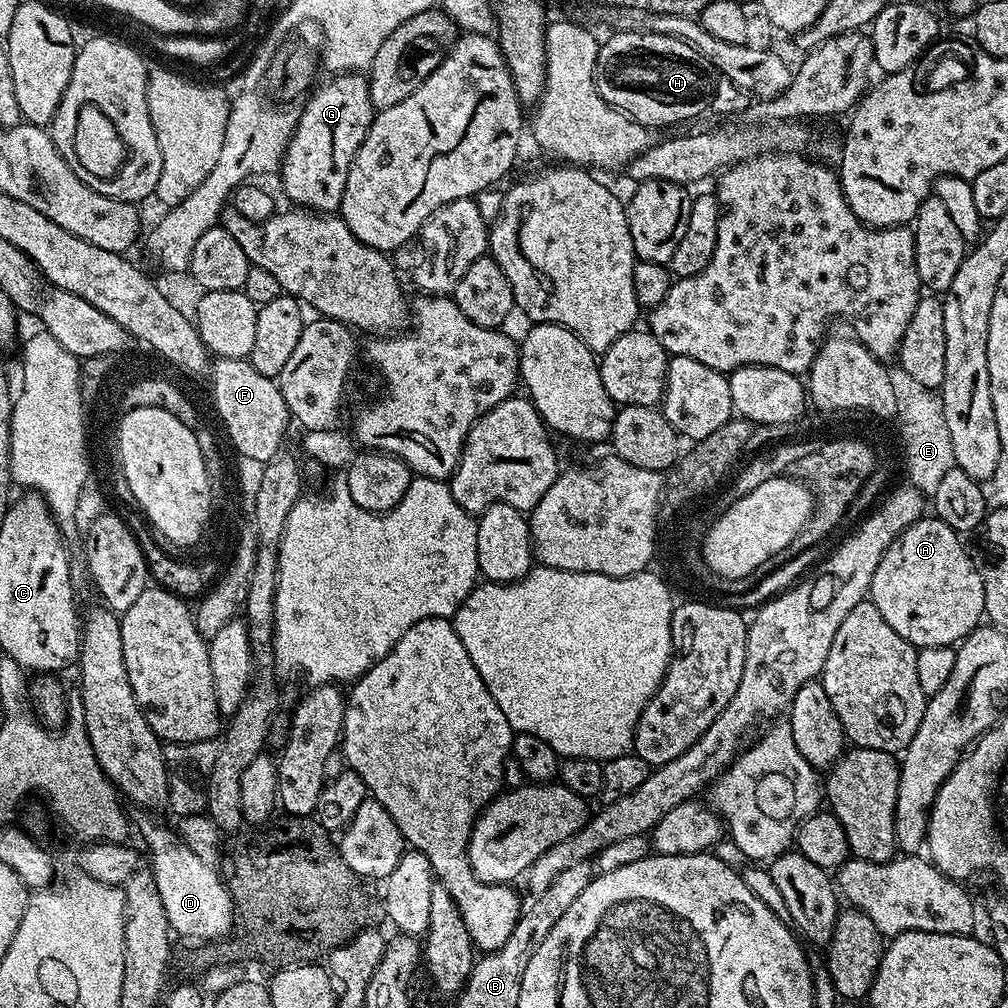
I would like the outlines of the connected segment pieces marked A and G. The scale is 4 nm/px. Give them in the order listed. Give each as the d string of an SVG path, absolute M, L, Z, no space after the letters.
M921 518L893 541L882 562L878 562L878 570L874 570L872 604L917 650L959 645L984 616L984 577L960 540L946 522Z
M336 74L328 79L332 80L326 81L320 89L317 87L307 97L304 109L299 109L296 129L284 152L284 163L278 169L284 192L293 200L291 203L321 214L332 214L339 209L346 190L346 174L370 130L374 115L368 81L363 75Z

